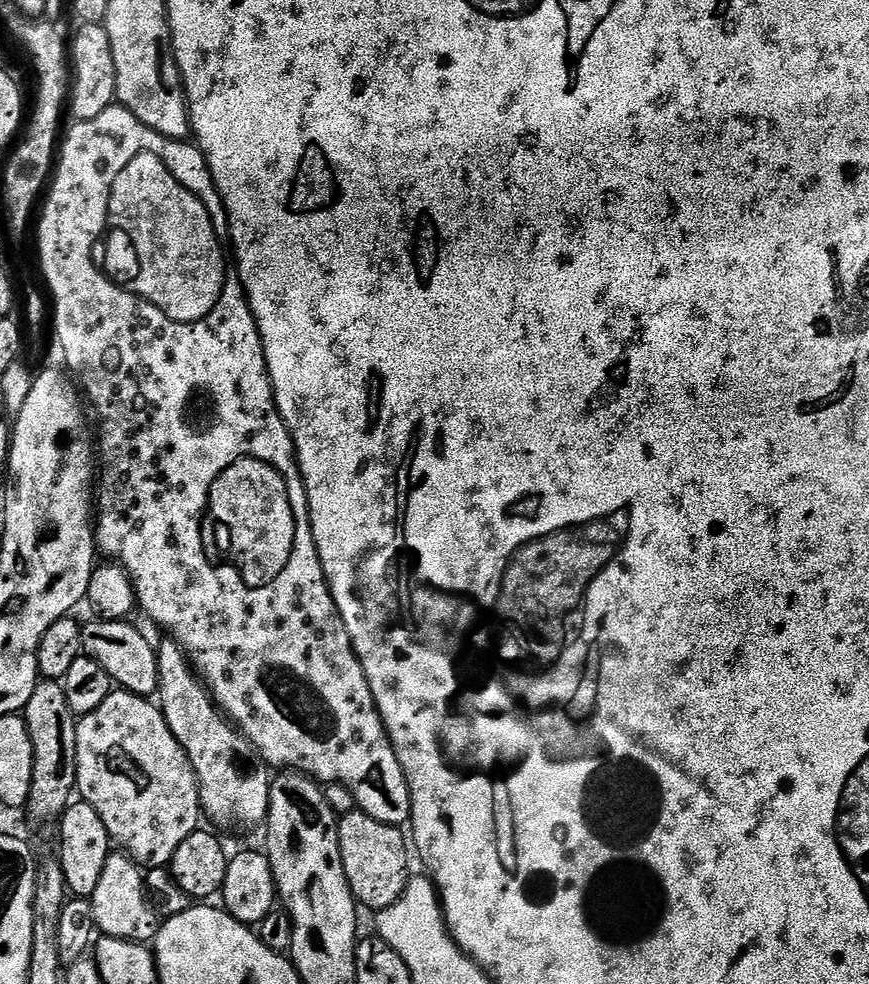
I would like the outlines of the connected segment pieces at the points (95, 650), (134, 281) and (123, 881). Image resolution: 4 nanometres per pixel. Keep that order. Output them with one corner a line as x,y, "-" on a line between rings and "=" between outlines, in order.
96,620
89,623
85,623
80,629
83,655
93,659
123,691
133,692
135,696
145,698
155,697
158,686
158,652
154,644
151,644
134,625
124,620
=
141,151
138,155
130,160
130,163
126,165
119,174
115,175
114,182
111,184
110,192
110,206
108,207
108,221
109,227
112,231
109,233
106,249
108,252
104,258
102,258
102,267
96,271
98,276
102,274
102,280
108,284
108,286
114,286
114,290
118,290
122,283
125,287
129,288
129,291
139,295
141,299
144,299
149,304
152,304
156,309
160,311
176,323
188,323
194,324
205,317
206,314
213,309
213,306
217,302
217,298
220,296
220,292
225,287
226,280
222,276
222,270
218,263
214,260
214,254
212,252
212,238
210,232
212,230
213,221
211,220
204,204
198,197
184,189
175,181
165,168
165,164
161,162
158,154
146,154
=
113,851
106,858
106,864
102,866
102,876
98,878
98,886
94,886
90,901
92,923
100,936
129,940
135,944
151,945
155,941
162,920
149,901
145,873
141,865
123,851

